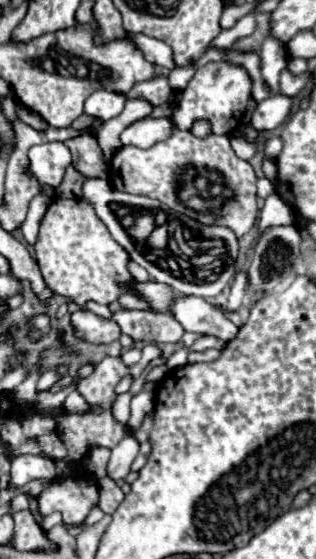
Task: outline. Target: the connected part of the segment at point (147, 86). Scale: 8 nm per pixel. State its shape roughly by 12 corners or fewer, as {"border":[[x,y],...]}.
{"border":[[163,76],[135,84],[129,98],[147,98],[153,106],[171,94]]}

